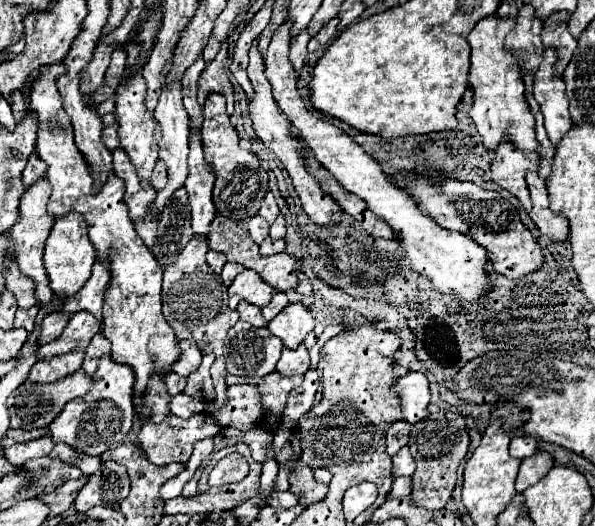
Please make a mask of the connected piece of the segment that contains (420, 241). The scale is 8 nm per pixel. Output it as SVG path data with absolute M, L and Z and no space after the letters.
M287 20L281 24L281 28L275 30L265 54L265 76L273 88L273 96L281 112L289 118L293 128L313 150L315 158L321 160L321 166L327 168L347 192L363 198L369 204L369 210L381 216L397 232L401 248L405 250L405 256L411 260L411 268L415 272L427 276L439 292L455 292L459 296L461 306L475 304L481 298L481 294L491 288L487 282L489 262L485 258L485 248L473 244L473 240L465 234L451 232L435 224L433 218L425 216L417 208L415 200L409 194L405 194L405 190L393 188L393 182L383 174L381 166L371 156L367 156L355 140L351 140L345 132L341 132L327 120L317 118L311 110L307 110L297 92L297 74L293 70L293 64L289 62L289 40L291 32Z

